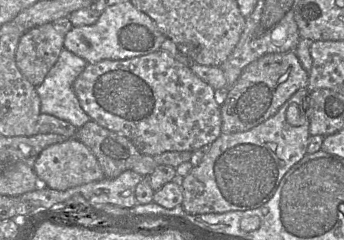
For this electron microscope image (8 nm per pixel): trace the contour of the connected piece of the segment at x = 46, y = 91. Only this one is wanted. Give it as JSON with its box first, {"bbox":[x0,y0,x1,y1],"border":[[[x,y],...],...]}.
{"bbox":[38,48,91,128],"border":[[[63,48],[56,64],[38,86],[41,113],[66,120],[76,128],[91,120],[82,109],[73,84],[88,62]]]}

